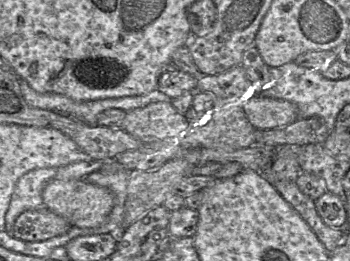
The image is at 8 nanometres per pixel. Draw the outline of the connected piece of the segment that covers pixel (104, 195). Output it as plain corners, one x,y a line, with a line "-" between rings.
83,179
51,180
42,194
45,207
65,218
71,226
101,225
114,205
114,194
106,187

